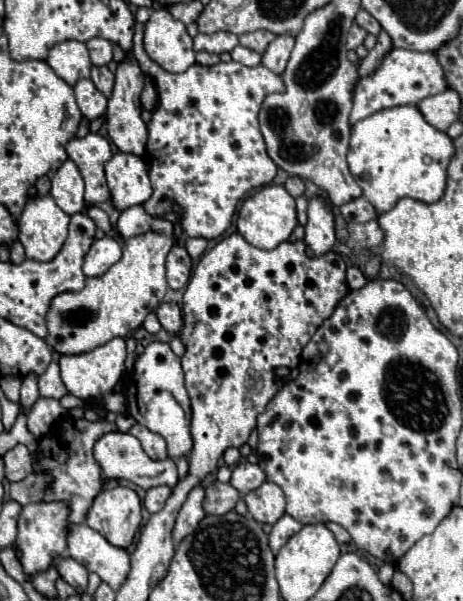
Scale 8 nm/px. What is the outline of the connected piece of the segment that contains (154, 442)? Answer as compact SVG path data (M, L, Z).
M136 423L136 425L130 429L130 433L134 433L134 437L140 439L142 449L146 451L146 455L148 455L150 459L162 461L162 459L168 457L168 453L166 453L166 441L164 441L162 435L158 435L158 433L146 429L146 427L140 425L140 423Z

